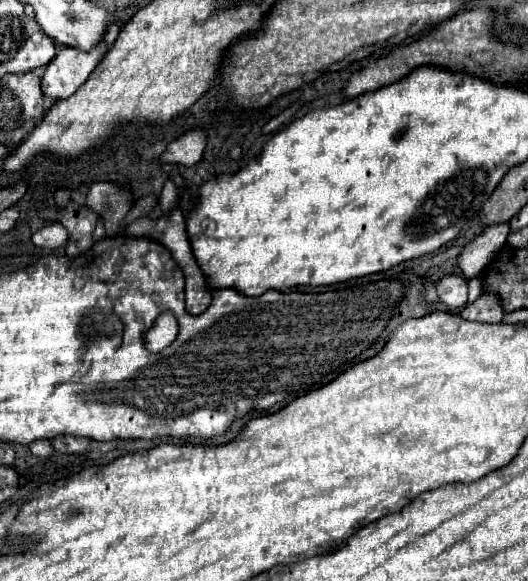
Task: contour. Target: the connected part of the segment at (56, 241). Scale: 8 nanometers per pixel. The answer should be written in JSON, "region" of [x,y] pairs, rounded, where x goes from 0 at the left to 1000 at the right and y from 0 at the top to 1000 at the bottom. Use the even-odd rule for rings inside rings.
{"region":[[[93,386],[63,403],[63,420],[78,427],[93,427],[93,430],[123,427],[127,417],[131,417],[131,399],[116,386]]]}

